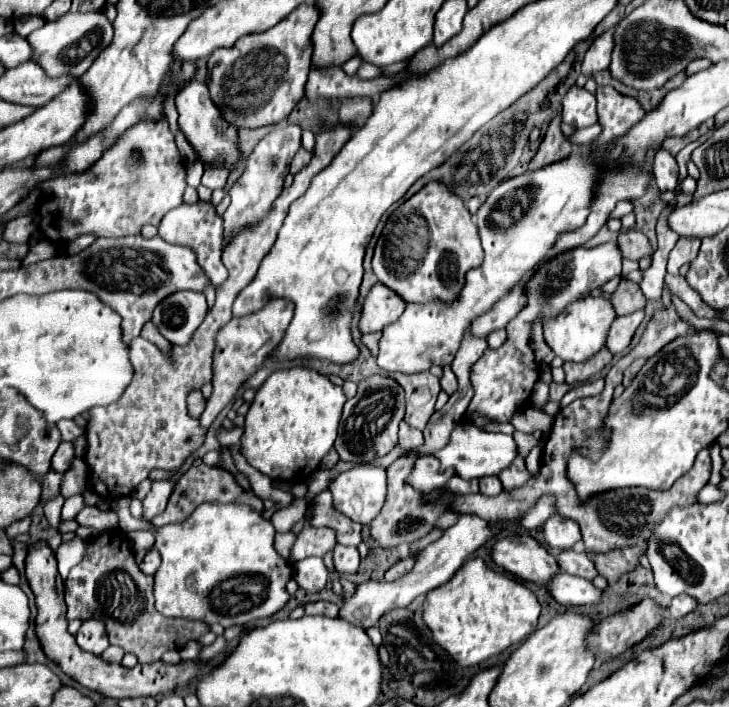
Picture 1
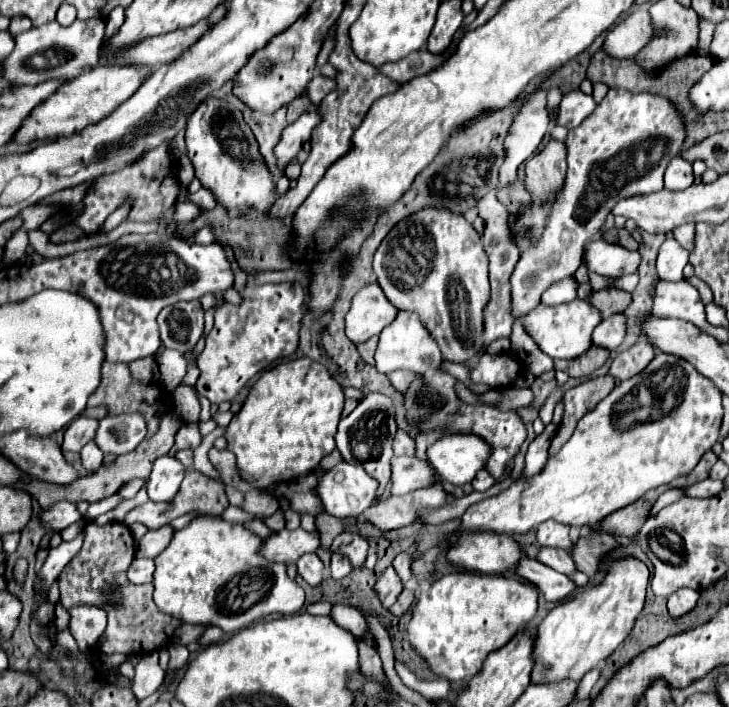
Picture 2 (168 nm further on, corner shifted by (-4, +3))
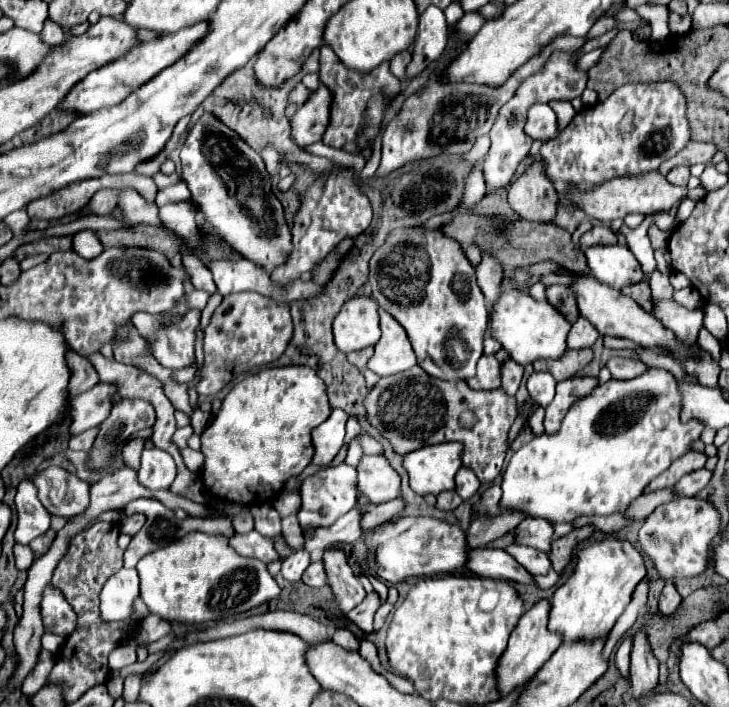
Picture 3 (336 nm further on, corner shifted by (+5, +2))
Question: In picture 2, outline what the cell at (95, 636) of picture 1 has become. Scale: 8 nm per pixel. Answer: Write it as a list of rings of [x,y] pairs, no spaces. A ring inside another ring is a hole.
[[[73,607],[69,609],[69,631],[79,643],[81,651],[89,651],[97,645],[99,637],[103,635],[107,625],[107,617],[103,609],[97,607]]]

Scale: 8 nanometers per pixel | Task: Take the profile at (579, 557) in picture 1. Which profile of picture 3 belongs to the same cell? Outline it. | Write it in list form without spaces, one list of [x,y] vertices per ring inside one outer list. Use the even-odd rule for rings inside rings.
[[[512,544],[506,546],[506,550],[532,574],[548,574],[550,570],[550,558],[546,552],[540,552],[536,548],[530,546],[520,546],[520,544]]]

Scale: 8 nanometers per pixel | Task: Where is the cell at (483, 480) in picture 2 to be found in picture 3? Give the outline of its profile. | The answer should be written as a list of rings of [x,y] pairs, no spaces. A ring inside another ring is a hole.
[[[460,468],[460,474],[456,474],[456,492],[462,496],[462,500],[470,500],[480,488],[480,480],[470,468]]]

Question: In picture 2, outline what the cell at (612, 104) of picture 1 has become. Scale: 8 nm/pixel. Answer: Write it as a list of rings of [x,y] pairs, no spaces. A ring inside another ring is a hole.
[[[609,89],[597,109],[573,131],[567,135],[567,179],[553,203],[545,233],[537,239],[537,245],[531,245],[521,253],[519,263],[511,275],[511,301],[513,315],[523,317],[531,309],[539,305],[541,293],[555,281],[573,277],[581,263],[583,247],[587,241],[601,229],[605,217],[613,209],[613,205],[625,197],[655,193],[663,189],[663,173],[673,157],[681,153],[681,145],[685,141],[685,125],[679,109],[673,101],[653,93],[629,93],[625,89]]]

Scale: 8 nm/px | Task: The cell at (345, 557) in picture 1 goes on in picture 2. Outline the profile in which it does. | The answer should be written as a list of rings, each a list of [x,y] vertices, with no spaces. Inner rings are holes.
[[[333,553],[333,555],[331,555],[329,573],[331,573],[331,577],[333,577],[333,579],[343,579],[345,575],[349,575],[349,573],[351,573],[349,559],[345,559],[341,553]]]

